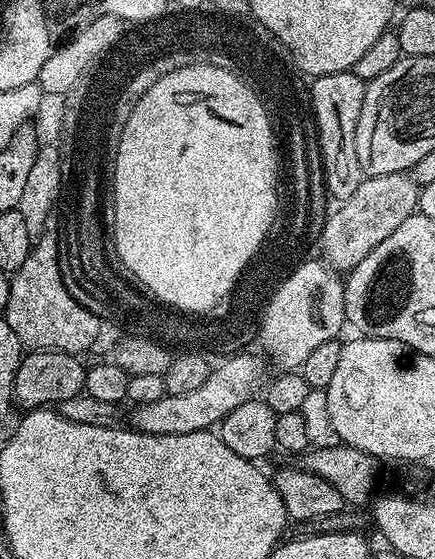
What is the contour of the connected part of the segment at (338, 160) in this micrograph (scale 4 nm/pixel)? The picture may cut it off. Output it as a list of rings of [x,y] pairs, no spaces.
[[[353,71],[336,72],[318,76],[312,81],[312,115],[315,117],[315,132],[320,137],[325,167],[325,185],[330,197],[340,202],[351,198],[355,190],[367,178],[359,166],[359,154],[355,150],[355,134],[359,114],[365,101],[366,81],[360,80]]]

